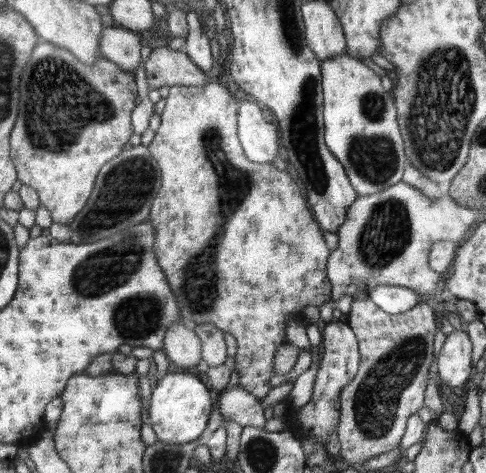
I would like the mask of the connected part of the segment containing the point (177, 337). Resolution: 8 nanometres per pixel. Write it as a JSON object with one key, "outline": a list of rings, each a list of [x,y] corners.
{"outline":[[[182,321],[175,322],[165,331],[162,350],[169,362],[184,369],[198,366],[201,360],[201,342],[194,330],[186,328]]]}

